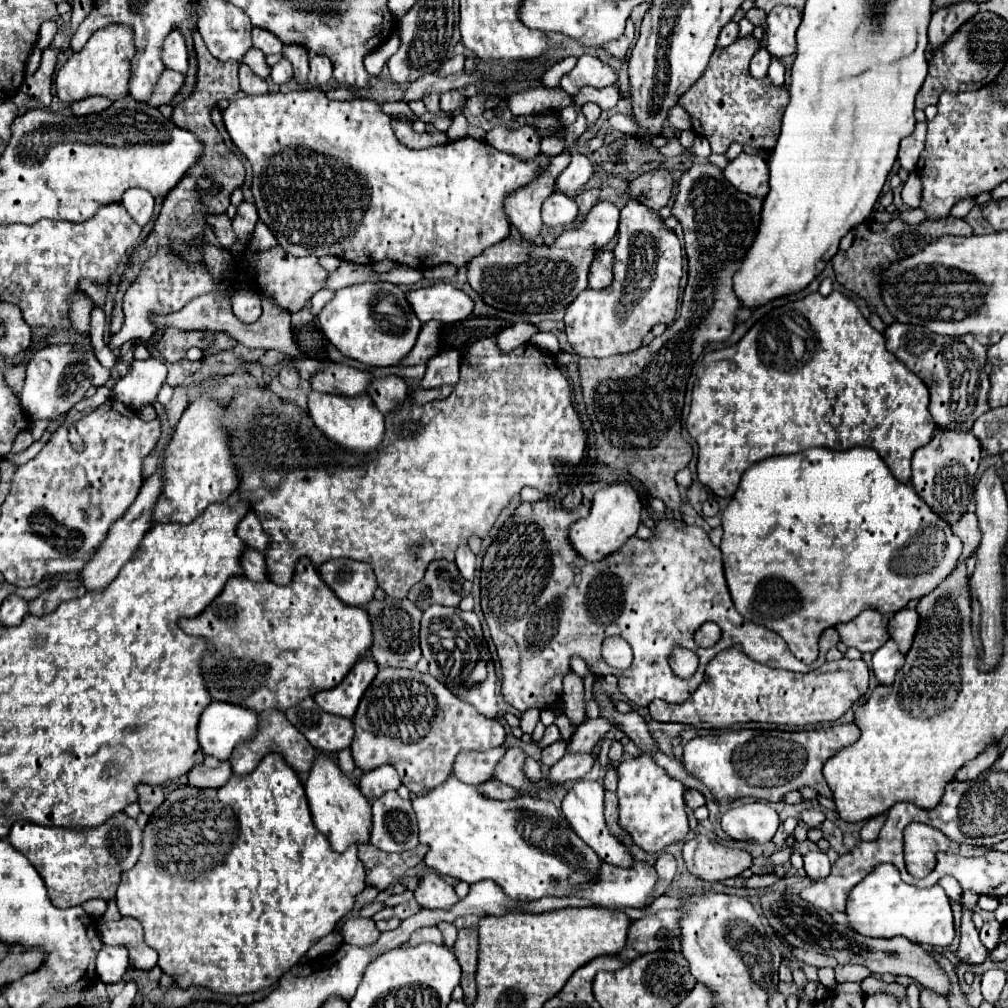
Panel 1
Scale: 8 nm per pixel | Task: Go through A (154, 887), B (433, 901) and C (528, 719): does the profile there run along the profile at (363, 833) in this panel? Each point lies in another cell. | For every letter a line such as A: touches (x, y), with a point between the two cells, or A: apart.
A: touches (317, 828)
B: apart
C: apart

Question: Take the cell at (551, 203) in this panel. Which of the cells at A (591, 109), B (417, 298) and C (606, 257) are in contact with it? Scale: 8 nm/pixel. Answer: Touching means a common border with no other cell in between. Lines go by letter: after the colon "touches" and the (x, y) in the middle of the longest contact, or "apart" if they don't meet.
A: apart
B: apart
C: apart

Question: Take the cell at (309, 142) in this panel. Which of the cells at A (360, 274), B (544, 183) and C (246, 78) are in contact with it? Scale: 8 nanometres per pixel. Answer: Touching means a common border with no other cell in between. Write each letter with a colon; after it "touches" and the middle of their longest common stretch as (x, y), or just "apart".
A: touches (355, 262)
B: touches (520, 188)
C: touches (257, 94)

